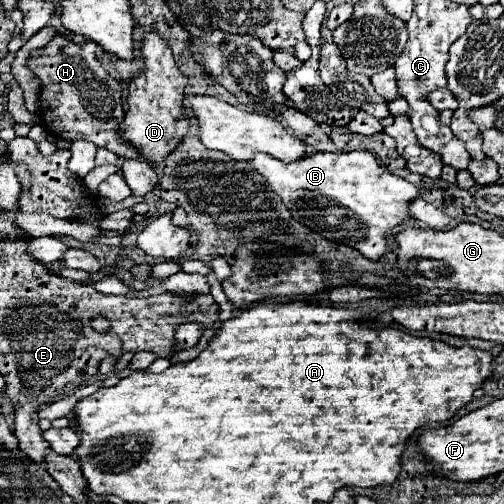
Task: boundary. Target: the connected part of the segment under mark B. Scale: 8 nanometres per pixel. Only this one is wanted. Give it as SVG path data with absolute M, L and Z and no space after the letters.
M256 152L254 158L250 160L250 164L256 172L260 172L264 176L270 190L282 198L282 202L288 206L288 210L294 216L298 216L304 226L308 226L310 230L318 232L320 236L324 236L328 240L348 244L372 260L378 260L386 252L384 236L388 234L390 228L394 228L394 226L402 224L406 218L410 218L408 202L414 200L420 192L418 186L414 186L414 184L406 182L404 178L398 178L398 176L390 174L386 168L382 168L370 152L334 152L334 154L316 152L316 154L302 156L288 164L276 160L268 154Z

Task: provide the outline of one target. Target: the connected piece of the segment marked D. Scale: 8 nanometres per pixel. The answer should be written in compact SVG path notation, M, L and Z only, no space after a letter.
M154 30L144 34L140 52L144 60L144 70L128 82L128 112L122 122L120 136L140 148L150 164L158 164L166 158L168 152L176 148L184 132L188 132L188 120L182 114L184 86L188 84L188 80L178 70L168 42L160 38Z

